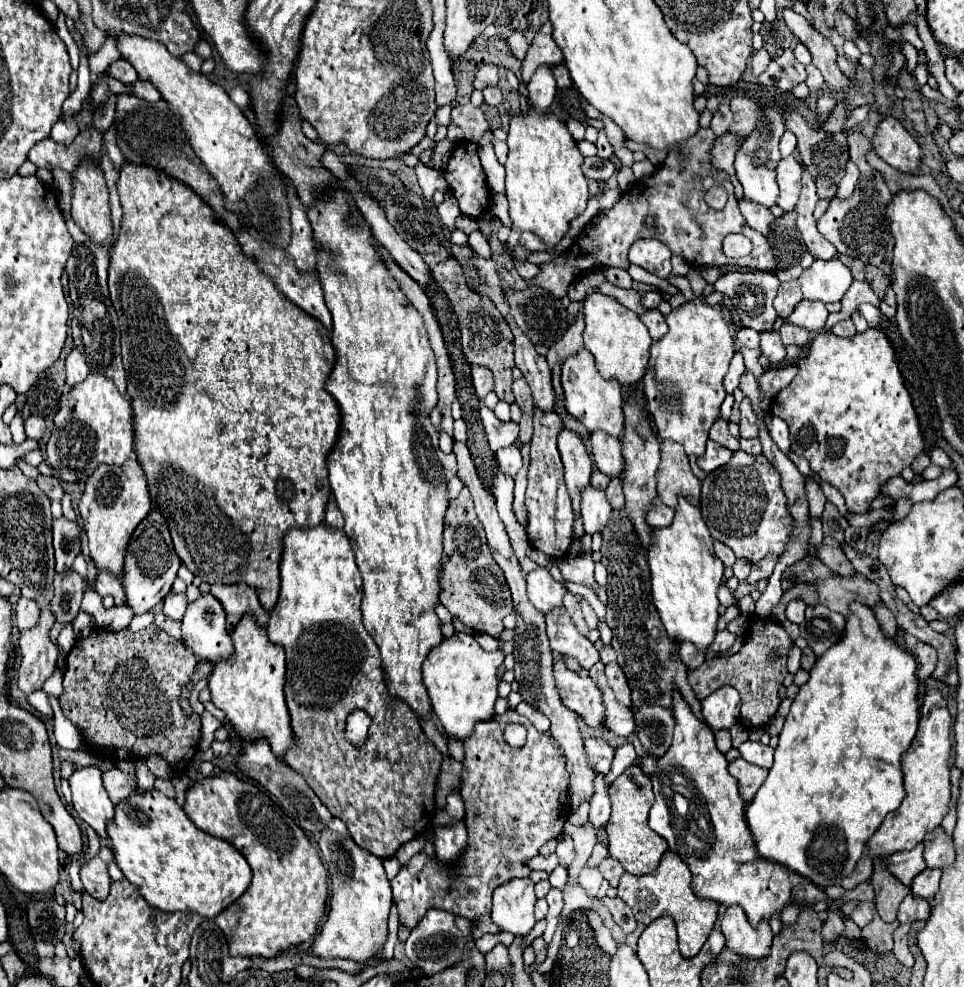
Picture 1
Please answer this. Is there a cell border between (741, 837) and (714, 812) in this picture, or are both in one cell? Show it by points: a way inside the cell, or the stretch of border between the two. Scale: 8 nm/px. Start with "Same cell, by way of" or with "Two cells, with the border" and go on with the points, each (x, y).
Same cell, by way of (727, 833)

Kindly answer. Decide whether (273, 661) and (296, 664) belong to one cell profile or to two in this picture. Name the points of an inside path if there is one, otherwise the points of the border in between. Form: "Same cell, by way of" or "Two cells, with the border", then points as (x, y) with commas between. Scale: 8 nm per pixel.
Two cells, with the border (266, 626), (269, 639), (274, 644), (282, 645), (286, 653), (284, 696), (291, 719)

